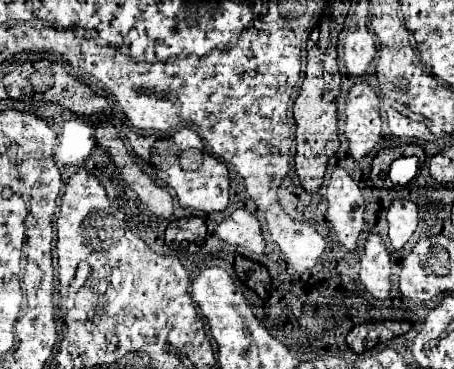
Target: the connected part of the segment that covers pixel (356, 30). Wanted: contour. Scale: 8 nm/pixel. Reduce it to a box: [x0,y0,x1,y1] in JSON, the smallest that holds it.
[343,24,375,74]

